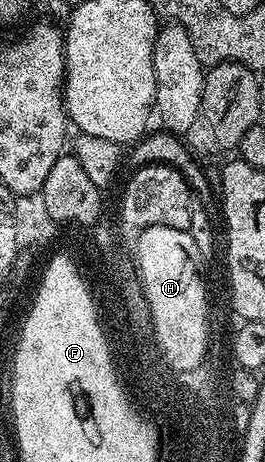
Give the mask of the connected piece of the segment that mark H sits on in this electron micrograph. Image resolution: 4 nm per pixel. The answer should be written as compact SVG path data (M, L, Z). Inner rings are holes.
M152 226L143 231L136 245L138 251L138 274L141 281L143 294L147 298L150 307L150 322L156 348L164 352L163 359L172 362L177 367L198 364L198 359L203 354L202 325L202 284L196 283L196 258L194 257L194 245L186 241L186 230L169 228L168 226Z

